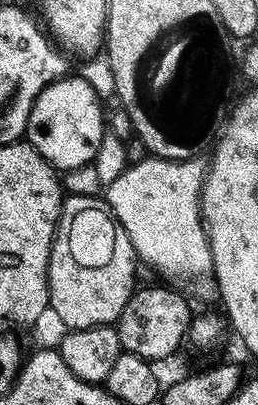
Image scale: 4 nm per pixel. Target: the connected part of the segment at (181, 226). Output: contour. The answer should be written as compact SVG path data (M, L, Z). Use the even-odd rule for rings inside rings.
M146 157L130 163L115 181L107 186L109 210L123 225L138 260L150 263L157 271L173 279L206 279L213 269L209 236L201 218L201 182L205 180L206 160L201 157L167 160Z

